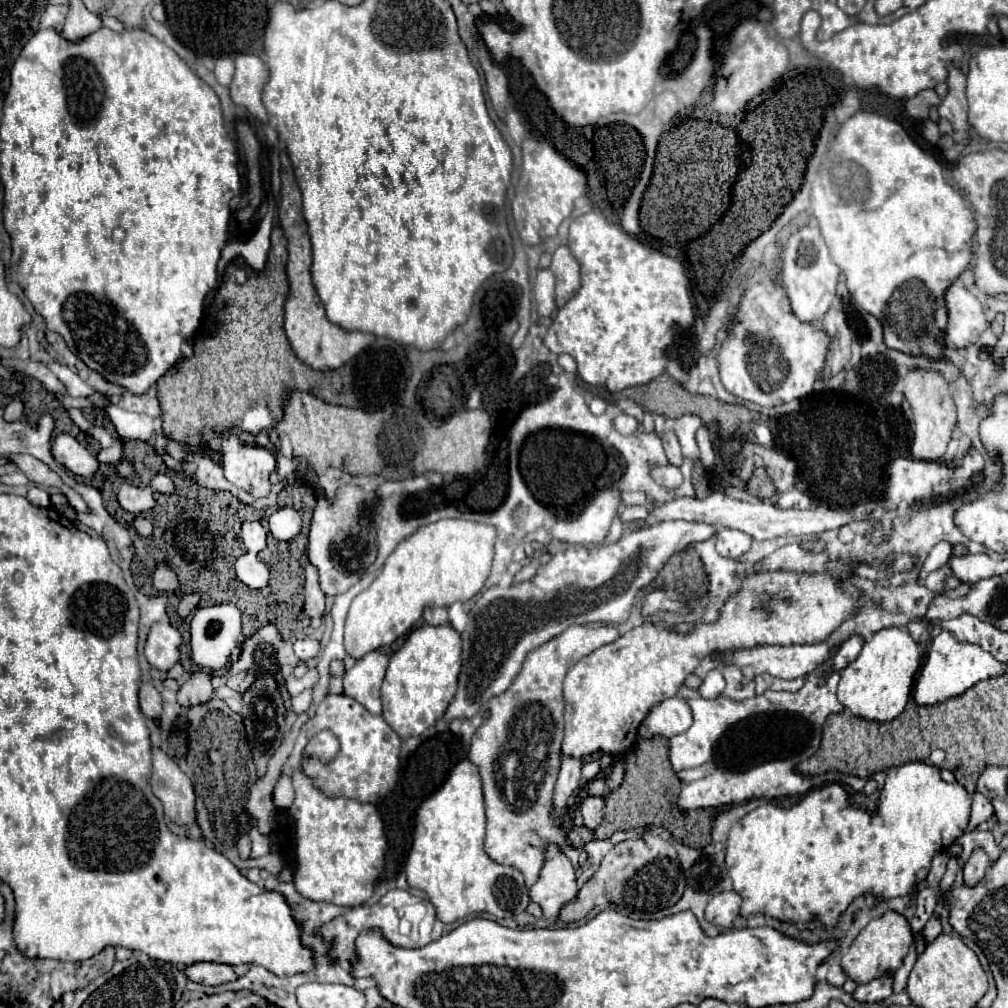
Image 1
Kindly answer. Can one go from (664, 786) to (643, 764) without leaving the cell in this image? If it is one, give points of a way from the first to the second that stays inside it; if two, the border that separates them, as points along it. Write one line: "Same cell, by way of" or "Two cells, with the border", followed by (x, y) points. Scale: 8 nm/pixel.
Same cell, by way of (650, 779)

